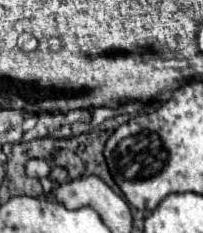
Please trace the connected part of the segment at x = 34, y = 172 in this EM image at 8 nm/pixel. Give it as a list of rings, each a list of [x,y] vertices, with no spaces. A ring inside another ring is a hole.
[[[31,158],[31,160],[27,162],[25,170],[27,170],[27,176],[31,176],[31,178],[45,178],[45,176],[49,176],[49,172],[51,172],[49,164],[47,164],[45,160],[39,160],[39,158]]]

